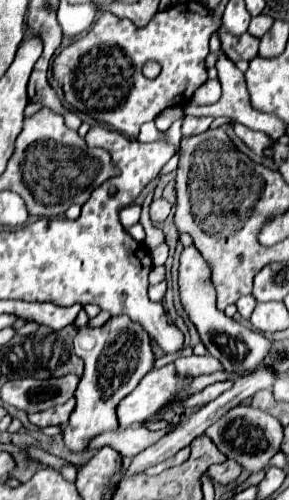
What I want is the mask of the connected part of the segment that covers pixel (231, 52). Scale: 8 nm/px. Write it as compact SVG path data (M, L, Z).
M225 27L219 29L219 39L221 39L221 51L231 59L231 61L251 61L251 57L257 55L259 49L259 39L251 37L249 33L243 33L239 37L227 33Z

